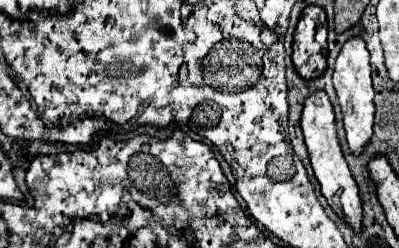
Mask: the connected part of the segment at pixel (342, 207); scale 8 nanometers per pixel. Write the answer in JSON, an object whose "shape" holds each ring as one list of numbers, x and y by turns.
{"shape":[[314,91,306,97,302,117,300,117,300,129,304,133,310,163,312,163,314,175,320,183,322,195,326,197,328,205,338,213,338,217,344,219,350,227,354,227,358,231,362,225,360,223,362,221,362,207,360,207,358,187,356,187,356,181,354,181,354,177,348,169,348,163,342,155,342,149,340,149,340,143,336,137,336,127,334,127,334,111,332,111,332,103,328,101,326,91]]}

